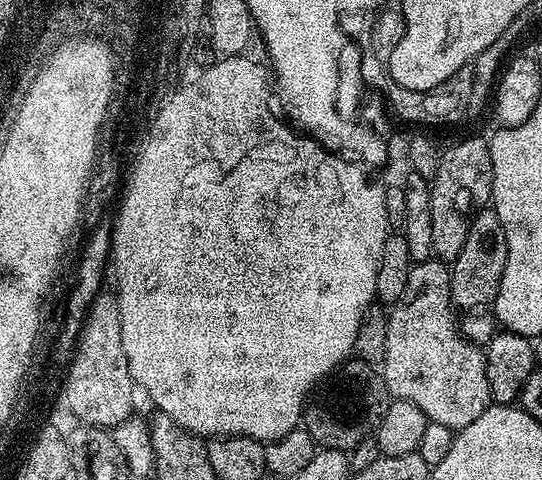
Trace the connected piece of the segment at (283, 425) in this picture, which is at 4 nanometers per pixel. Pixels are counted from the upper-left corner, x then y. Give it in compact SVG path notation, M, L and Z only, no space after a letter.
M250 55L236 56L236 65L246 67L242 71L228 71L232 67L232 57L222 57L213 64L218 77L228 77L228 105L196 105L196 95L200 95L202 89L206 93L206 77L210 77L208 70L203 68L194 81L190 79L179 84L171 92L175 93L165 98L166 109L162 109L162 117L158 117L158 125L154 125L154 133L150 133L150 145L146 145L146 153L142 153L142 161L138 161L121 224L118 224L117 252L112 256L114 277L118 280L120 335L134 384L150 396L157 412L168 415L177 425L203 439L251 437L269 443L299 428L306 398L314 386L353 354L356 331L360 331L364 311L376 297L380 255L392 226L386 217L386 189L369 181L367 170L361 164L295 131L285 120L274 118L270 110L272 77L263 62L262 66Z

